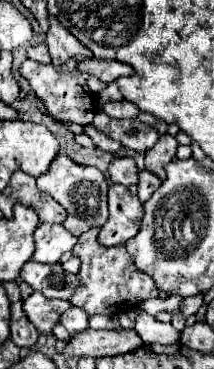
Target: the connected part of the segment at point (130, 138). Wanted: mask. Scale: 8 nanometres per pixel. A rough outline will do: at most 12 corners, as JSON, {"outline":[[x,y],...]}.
{"outline":[[102,110],[92,124],[124,148],[146,152],[160,138],[140,120],[114,120]]}

